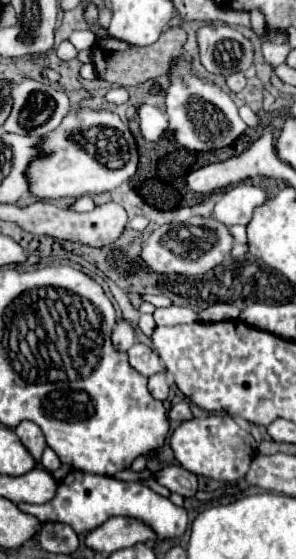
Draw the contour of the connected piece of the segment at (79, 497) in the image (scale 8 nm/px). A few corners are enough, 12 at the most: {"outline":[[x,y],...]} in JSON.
{"outline":[[71,470],[53,500],[19,504],[77,534],[114,515],[158,541],[182,535],[187,510],[139,482]]}

